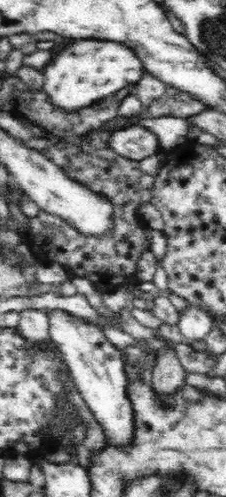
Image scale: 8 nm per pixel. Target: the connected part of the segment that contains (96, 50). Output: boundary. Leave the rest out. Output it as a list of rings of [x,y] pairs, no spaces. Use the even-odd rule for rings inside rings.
[[[86,37],[86,40],[76,40],[74,44],[66,46],[62,52],[54,52],[42,72],[44,74],[44,90],[51,96],[51,101],[67,110],[90,106],[101,98],[113,95],[123,88],[133,87],[135,83],[148,75],[146,65],[137,55],[136,49],[120,40],[100,40]]]

